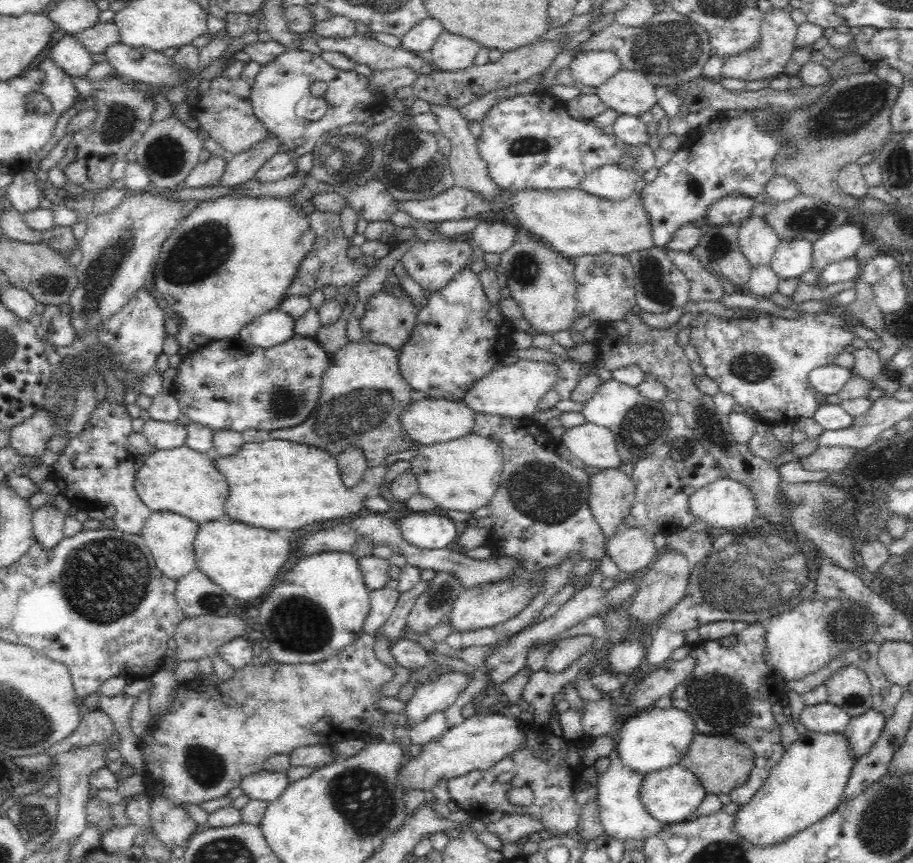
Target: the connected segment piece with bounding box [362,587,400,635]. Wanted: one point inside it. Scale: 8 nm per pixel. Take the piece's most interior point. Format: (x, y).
(382, 601)

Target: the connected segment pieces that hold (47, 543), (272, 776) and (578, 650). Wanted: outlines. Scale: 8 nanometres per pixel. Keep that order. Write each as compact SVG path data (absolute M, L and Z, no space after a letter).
M43 505L33 512L33 533L35 541L42 547L53 549L62 540L64 533L65 510L64 505Z
M262 770L261 772L248 774L242 777L239 786L250 799L276 800L290 784L286 772L274 773Z
M581 635L558 641L546 656L544 670L553 674L566 670L593 647L594 640L592 636Z

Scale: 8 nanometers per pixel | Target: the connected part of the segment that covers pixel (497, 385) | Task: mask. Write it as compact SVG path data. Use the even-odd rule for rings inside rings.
M520 359L510 365L496 366L486 376L474 382L464 401L474 413L486 413L506 418L531 419L536 411L538 400L554 386L556 378L556 363L540 363L530 359Z

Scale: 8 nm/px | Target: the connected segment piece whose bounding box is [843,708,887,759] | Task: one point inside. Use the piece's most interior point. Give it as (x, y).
(862, 731)

